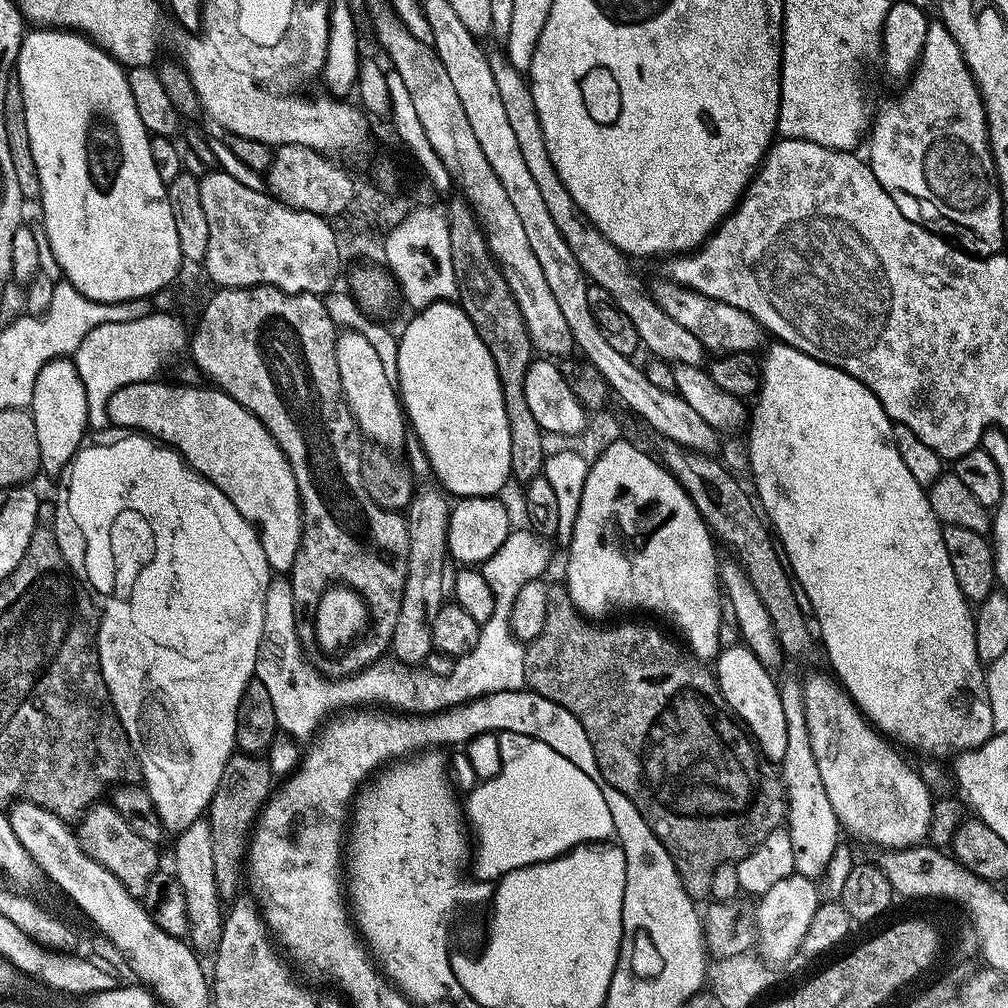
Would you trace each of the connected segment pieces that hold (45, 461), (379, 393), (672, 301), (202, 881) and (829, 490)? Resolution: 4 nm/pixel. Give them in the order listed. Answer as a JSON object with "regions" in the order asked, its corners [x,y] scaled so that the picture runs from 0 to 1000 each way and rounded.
{"regions":[[[[72,356],[54,357],[44,364],[36,377],[30,408],[37,424],[38,440],[42,448],[41,467],[54,476],[59,475],[79,450],[88,428],[88,396],[85,395],[85,385]]],[[[338,328],[333,335],[333,354],[341,394],[345,396],[358,433],[381,446],[399,443],[401,436],[407,433],[407,422],[394,382],[383,375],[383,363],[379,363],[379,355],[375,355],[371,343],[367,343],[359,331]]],[[[658,280],[651,287],[646,287],[645,293],[651,302],[657,306],[669,318],[679,323],[681,327],[692,335],[699,347],[708,351],[723,351],[731,349],[749,350],[754,336],[760,330],[751,317],[744,312],[732,308],[715,298],[705,298],[695,290],[686,290],[673,282]]],[[[205,813],[196,813],[184,825],[178,826],[175,837],[175,861],[173,868],[181,879],[187,904],[186,932],[195,945],[213,945],[220,935],[223,904],[220,900],[218,884],[215,881],[214,864],[212,863],[212,835],[210,819]]],[[[777,339],[771,342],[771,345],[756,357],[756,384],[749,398],[750,406],[745,406],[744,424],[741,426],[742,460],[746,463],[746,476],[750,479],[749,491],[752,493],[753,503],[764,517],[776,541],[785,570],[797,594],[804,600],[805,610],[808,615],[810,610],[810,615],[813,618],[812,631],[813,634],[813,631],[817,634],[817,643],[821,646],[821,655],[825,658],[824,666],[828,674],[869,725],[890,739],[898,738],[909,746],[918,746],[921,749],[918,751],[921,752],[944,752],[951,747],[973,742],[989,727],[986,724],[986,707],[982,704],[978,663],[973,659],[970,649],[966,603],[954,589],[954,581],[950,581],[950,572],[946,570],[946,562],[942,562],[942,550],[938,550],[937,524],[923,502],[921,488],[909,477],[907,470],[903,470],[899,458],[895,458],[895,450],[891,450],[884,415],[879,411],[875,399],[871,399],[869,392],[834,365],[824,365],[821,361],[812,359]]]]}

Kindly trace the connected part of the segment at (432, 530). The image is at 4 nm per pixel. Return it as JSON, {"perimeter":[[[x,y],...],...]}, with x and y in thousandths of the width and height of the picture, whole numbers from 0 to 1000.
{"perimeter":[[[436,479],[417,480],[412,485],[412,492],[409,500],[403,507],[403,515],[405,517],[405,529],[407,530],[407,558],[405,559],[405,569],[403,577],[403,585],[400,587],[400,601],[396,607],[395,621],[392,622],[390,631],[389,646],[391,645],[392,654],[398,659],[407,663],[413,663],[421,658],[432,646],[430,641],[430,625],[432,614],[440,603],[442,592],[440,592],[440,567],[442,565],[442,558],[444,559],[444,523],[446,522],[446,514],[448,513],[449,501],[444,500],[446,497],[445,489],[441,488]]]}

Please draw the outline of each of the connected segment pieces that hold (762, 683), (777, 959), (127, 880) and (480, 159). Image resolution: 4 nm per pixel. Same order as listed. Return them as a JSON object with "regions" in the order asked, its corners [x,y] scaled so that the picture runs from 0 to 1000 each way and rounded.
{"regions":[[[[740,641],[719,642],[708,659],[708,670],[714,676],[714,684],[720,696],[730,707],[731,714],[744,727],[754,749],[774,760],[780,752],[783,739],[780,706],[776,700],[774,682],[767,668]]],[[[788,868],[780,871],[780,875],[772,875],[772,879],[768,879],[768,883],[764,883],[764,887],[760,887],[753,894],[752,944],[763,957],[778,956],[790,947],[795,947],[797,933],[815,896],[810,880],[811,874]]],[[[100,796],[95,801],[88,802],[78,814],[77,828],[79,838],[83,840],[85,847],[89,847],[89,851],[93,851],[93,855],[97,855],[102,861],[109,863],[109,867],[113,867],[113,871],[117,871],[117,875],[121,875],[121,879],[125,879],[129,888],[136,891],[144,889],[149,875],[161,861],[159,849],[155,846],[156,838],[133,827],[128,816],[111,802],[110,797]]],[[[388,3],[371,5],[369,16],[373,19],[373,32],[377,35],[378,42],[389,44],[389,60],[394,63],[391,64],[403,83],[405,96],[411,101],[412,112],[423,129],[424,137],[431,145],[435,157],[441,161],[451,186],[460,189],[460,196],[476,217],[476,225],[484,237],[484,247],[500,270],[502,280],[514,300],[514,308],[518,308],[529,346],[544,355],[565,352],[569,349],[565,322],[554,305],[550,288],[546,288],[546,280],[542,280],[538,260],[534,260],[534,255],[530,253],[526,235],[518,224],[518,216],[514,216],[514,208],[510,208],[510,200],[506,200],[498,181],[494,181],[494,173],[490,173],[490,165],[482,161],[482,153],[478,153],[478,145],[474,145],[474,137],[470,129],[466,129],[466,117],[462,117],[462,109],[450,90],[446,73],[442,73],[438,62],[428,47],[415,42],[407,33],[398,29]]]]}

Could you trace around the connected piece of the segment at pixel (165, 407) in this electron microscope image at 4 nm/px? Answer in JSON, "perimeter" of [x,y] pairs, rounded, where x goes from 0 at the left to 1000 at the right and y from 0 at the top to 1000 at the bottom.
{"perimeter":[[[179,379],[159,380],[134,381],[117,387],[117,391],[109,395],[107,404],[110,424],[127,425],[123,427],[146,433],[178,448],[193,468],[203,472],[209,480],[216,482],[216,486],[220,486],[220,490],[224,490],[224,494],[228,494],[228,498],[232,498],[240,514],[244,514],[254,523],[271,568],[289,568],[302,533],[302,507],[298,501],[292,466],[284,450],[280,450],[276,438],[272,438],[272,435],[264,427],[264,423],[260,423],[256,414],[248,411],[224,390],[211,387],[209,384],[206,386],[198,385],[199,383],[184,383]]]}

